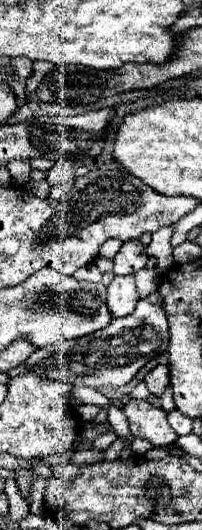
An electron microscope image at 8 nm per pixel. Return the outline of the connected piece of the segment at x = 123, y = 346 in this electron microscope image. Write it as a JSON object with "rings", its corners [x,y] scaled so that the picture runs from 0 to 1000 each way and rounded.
{"rings":[[[787,549],[748,553],[738,560],[718,564],[688,564],[668,587],[619,598],[619,602],[559,602],[520,621],[490,621],[450,632],[421,632],[421,636],[391,636],[391,640],[351,640],[351,643],[312,643],[312,647],[262,647],[243,655],[203,655],[183,658],[144,681],[124,681],[144,689],[144,700],[183,700],[183,708],[223,708],[243,715],[292,715],[292,719],[322,719],[361,730],[599,730],[599,726],[629,726],[668,708],[678,700],[728,685],[748,681],[757,674],[797,670],[827,662],[827,647],[837,647],[837,617],[827,617],[827,594],[817,594],[817,583],[807,583],[807,560],[777,557]]]}

